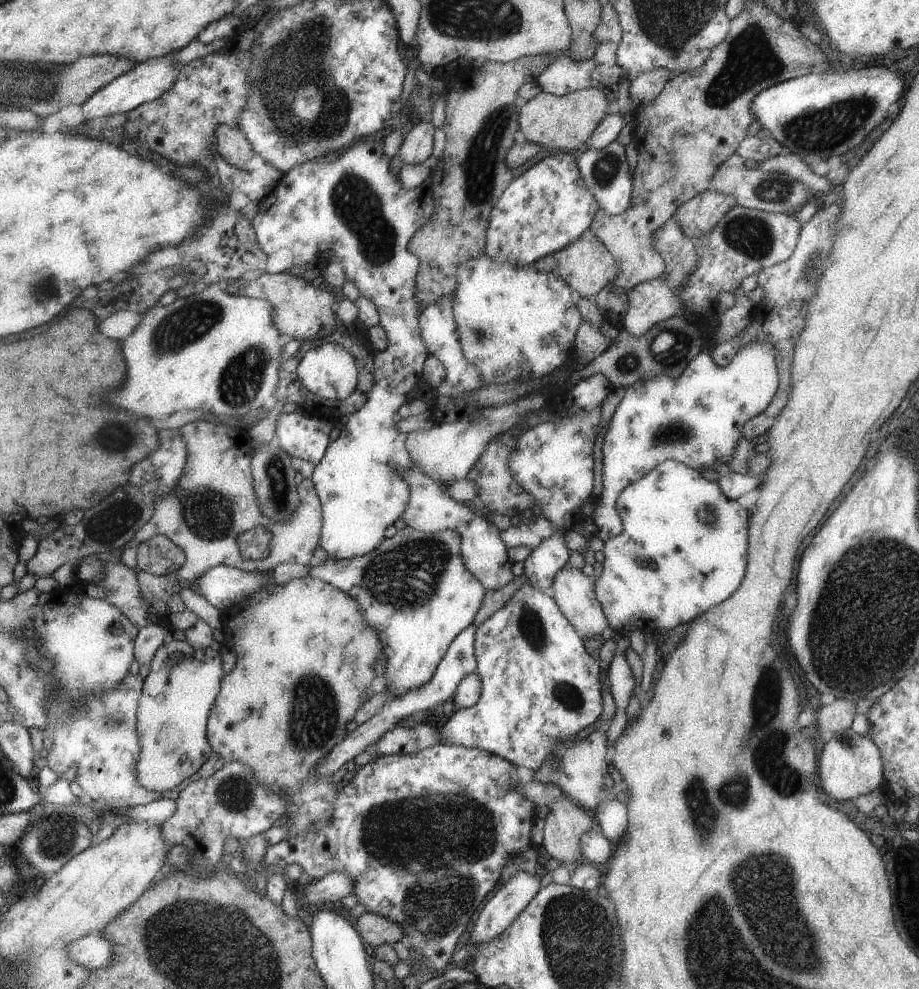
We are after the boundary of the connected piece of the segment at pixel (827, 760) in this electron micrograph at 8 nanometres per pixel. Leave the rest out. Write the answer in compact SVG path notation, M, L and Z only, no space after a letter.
M850 728L834 732L831 738L823 744L819 756L817 774L820 786L827 796L835 800L853 802L859 795L867 794L883 783L884 763L880 749L867 735L858 735Z

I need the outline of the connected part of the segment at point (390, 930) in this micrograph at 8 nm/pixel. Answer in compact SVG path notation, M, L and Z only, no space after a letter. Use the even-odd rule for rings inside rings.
M366 911L354 919L357 932L364 937L365 944L371 948L382 944L393 945L397 940L403 940L400 926L388 918Z

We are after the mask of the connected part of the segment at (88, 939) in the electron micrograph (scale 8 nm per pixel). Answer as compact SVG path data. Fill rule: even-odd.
M102 933L87 935L68 944L68 956L90 969L108 967L114 962L114 944Z

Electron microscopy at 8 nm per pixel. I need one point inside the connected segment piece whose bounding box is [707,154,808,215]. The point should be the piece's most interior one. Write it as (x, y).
(751, 188)

